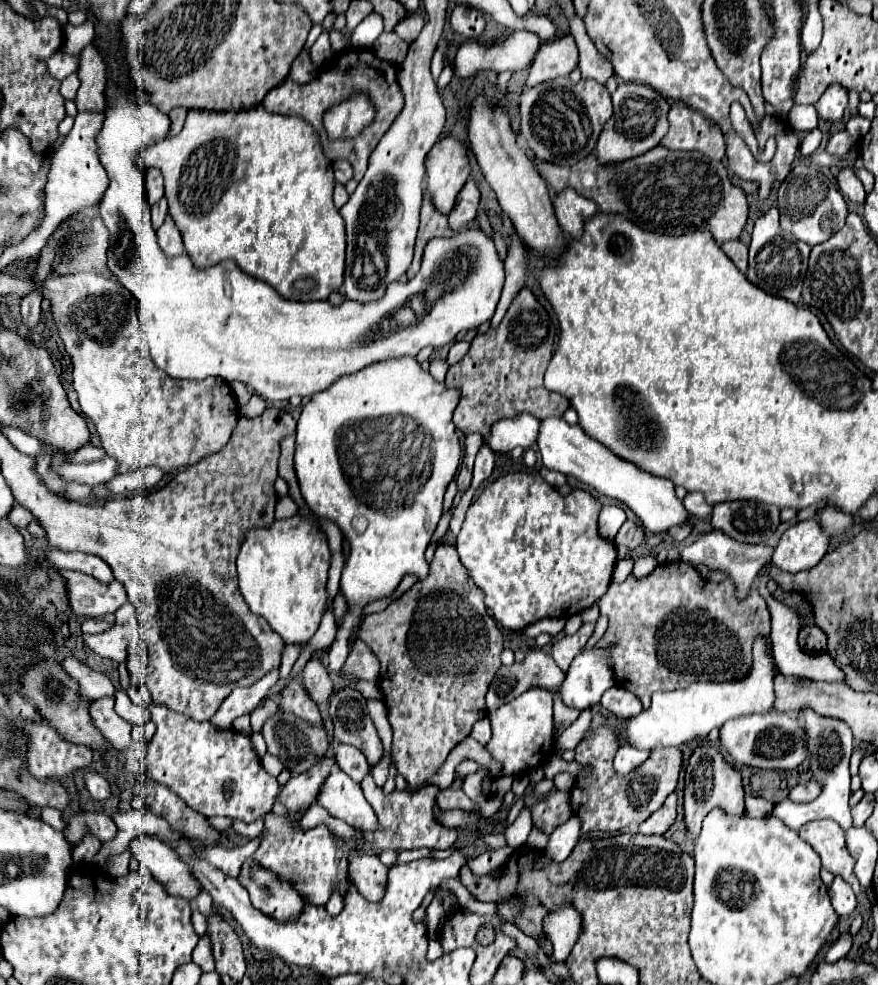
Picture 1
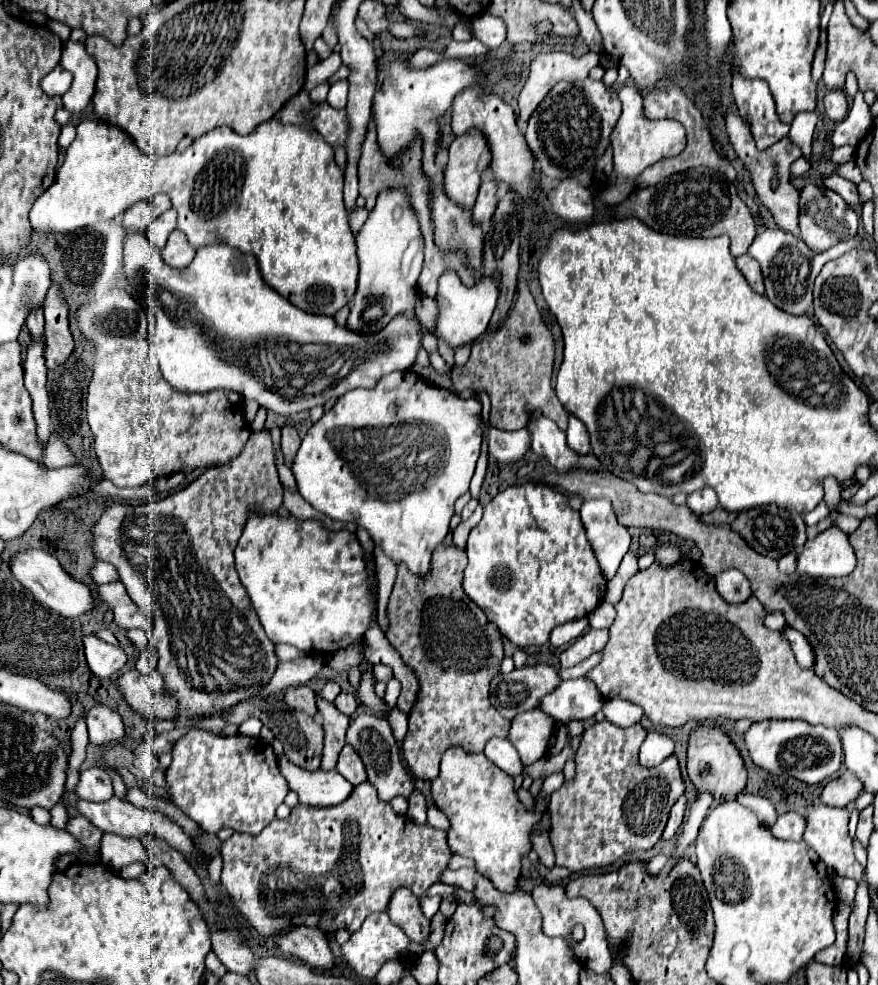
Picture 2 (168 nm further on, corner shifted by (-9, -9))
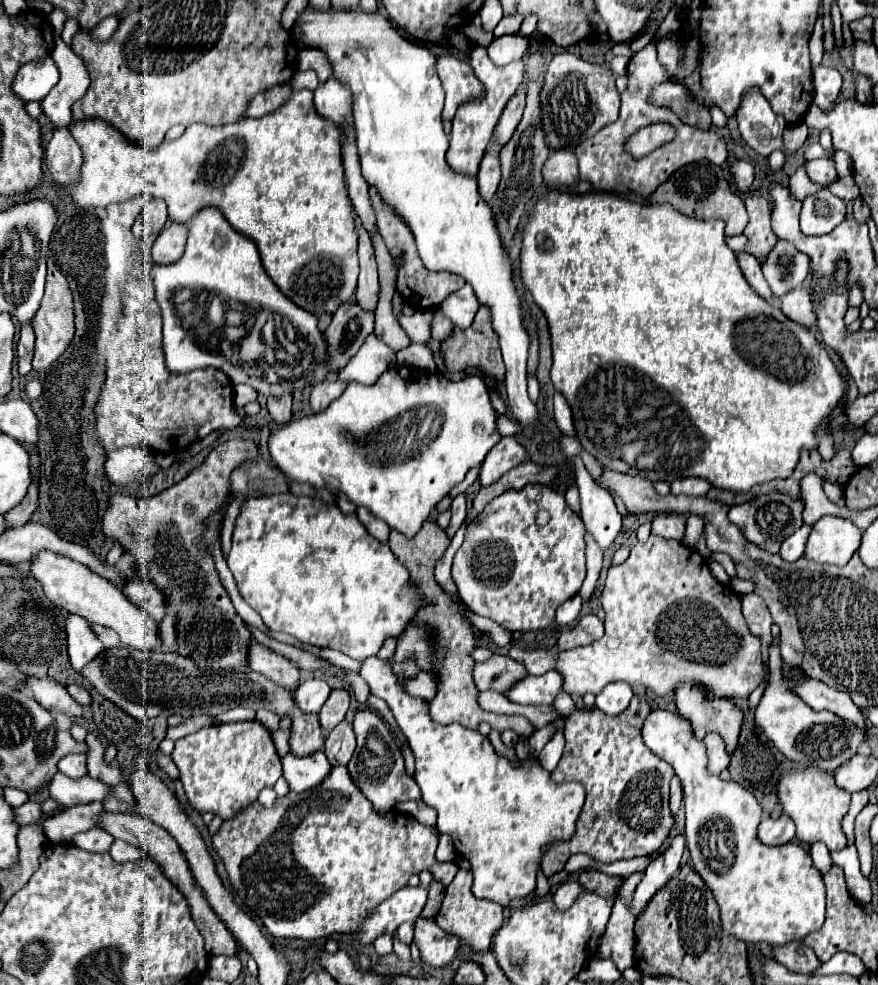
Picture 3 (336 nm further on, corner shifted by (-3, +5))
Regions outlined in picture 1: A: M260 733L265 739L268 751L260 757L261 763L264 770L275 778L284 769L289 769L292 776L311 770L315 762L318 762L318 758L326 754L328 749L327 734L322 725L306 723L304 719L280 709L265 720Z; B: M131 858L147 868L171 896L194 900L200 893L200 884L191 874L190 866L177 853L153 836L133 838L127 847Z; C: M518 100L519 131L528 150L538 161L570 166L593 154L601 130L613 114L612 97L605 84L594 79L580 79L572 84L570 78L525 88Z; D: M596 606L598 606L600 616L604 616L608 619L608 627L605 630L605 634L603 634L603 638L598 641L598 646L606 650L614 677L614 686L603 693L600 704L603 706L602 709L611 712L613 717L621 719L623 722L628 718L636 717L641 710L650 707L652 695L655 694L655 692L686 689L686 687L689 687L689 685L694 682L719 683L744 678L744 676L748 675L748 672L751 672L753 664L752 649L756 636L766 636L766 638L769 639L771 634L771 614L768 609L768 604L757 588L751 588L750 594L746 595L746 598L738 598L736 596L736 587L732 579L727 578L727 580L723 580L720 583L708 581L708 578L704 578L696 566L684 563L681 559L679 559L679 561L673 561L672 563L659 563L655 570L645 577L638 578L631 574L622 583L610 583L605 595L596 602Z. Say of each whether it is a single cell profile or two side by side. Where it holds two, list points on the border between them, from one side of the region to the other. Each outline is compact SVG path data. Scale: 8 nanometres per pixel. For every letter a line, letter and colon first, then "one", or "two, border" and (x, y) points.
A: two, border (267, 752), (274, 754), (286, 768)
B: one
C: one
D: two, border (614, 685), (621, 686), (633, 693), (639, 699), (643, 709)

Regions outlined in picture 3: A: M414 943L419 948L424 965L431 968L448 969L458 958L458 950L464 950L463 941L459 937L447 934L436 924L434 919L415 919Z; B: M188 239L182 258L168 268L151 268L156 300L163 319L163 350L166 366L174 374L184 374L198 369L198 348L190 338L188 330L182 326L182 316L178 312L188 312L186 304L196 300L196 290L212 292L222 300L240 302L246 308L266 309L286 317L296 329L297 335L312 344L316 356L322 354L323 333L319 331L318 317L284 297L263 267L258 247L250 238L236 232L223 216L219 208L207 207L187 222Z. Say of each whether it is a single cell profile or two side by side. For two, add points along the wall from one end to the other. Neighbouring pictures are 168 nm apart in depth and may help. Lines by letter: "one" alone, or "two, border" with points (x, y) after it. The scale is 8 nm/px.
A: one
B: one

